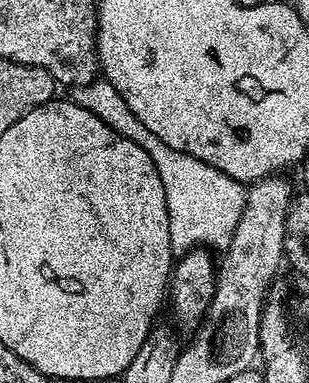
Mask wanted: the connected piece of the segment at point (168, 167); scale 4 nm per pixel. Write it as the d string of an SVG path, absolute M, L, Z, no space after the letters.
M103 78L91 80L80 88L71 89L70 98L82 110L90 110L90 114L98 114L110 130L122 134L122 138L130 138L130 142L138 142L146 154L150 154L154 166L158 166L158 175L162 177L162 190L166 190L166 210L170 218L170 246L173 257L179 258L186 252L200 249L223 250L232 240L238 220L244 210L245 185L239 180L230 178L222 170L194 158L190 154L182 154L182 150L174 150L162 142L162 138L150 134L138 118L122 102L122 94L110 86Z

